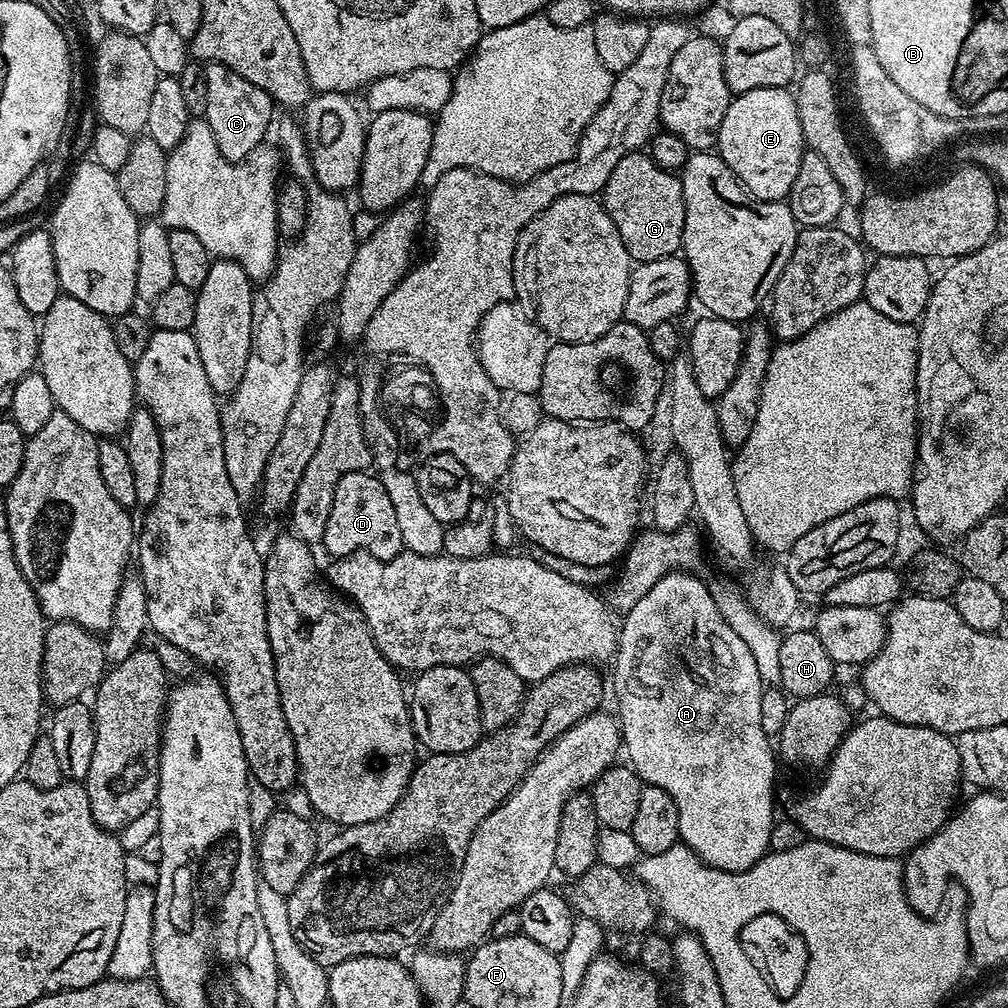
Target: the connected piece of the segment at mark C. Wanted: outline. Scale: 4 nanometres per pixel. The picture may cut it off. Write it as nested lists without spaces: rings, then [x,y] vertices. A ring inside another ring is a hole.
[[[209,63],[204,70],[206,78],[206,110],[203,119],[207,120],[214,134],[218,150],[228,160],[246,158],[254,149],[265,143],[272,127],[274,102],[266,90],[258,90],[254,82],[246,82],[242,74],[234,74],[221,64]]]

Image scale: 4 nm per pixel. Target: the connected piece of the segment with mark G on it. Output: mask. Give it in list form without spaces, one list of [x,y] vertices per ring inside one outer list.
[[[647,151],[626,154],[614,166],[614,174],[602,193],[604,209],[610,214],[633,261],[645,264],[677,255],[684,242],[684,195],[677,173],[662,170]]]

